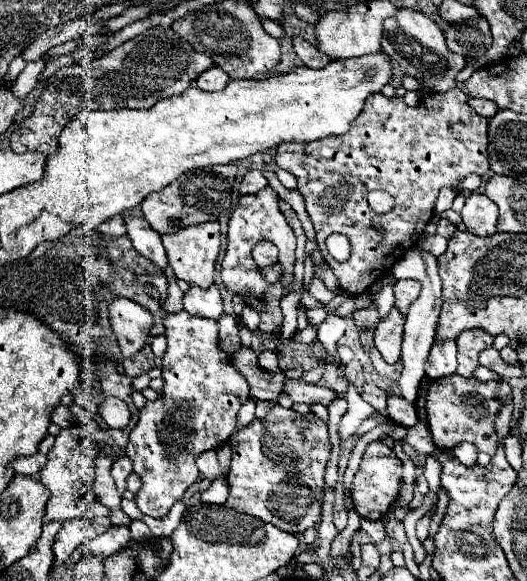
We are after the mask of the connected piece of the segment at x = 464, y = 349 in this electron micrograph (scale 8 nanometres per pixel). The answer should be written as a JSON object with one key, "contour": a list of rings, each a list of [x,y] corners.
{"contour":[[[469,329],[457,337],[457,373],[461,377],[471,377],[479,367],[479,353],[493,345],[493,337],[483,329]]]}

